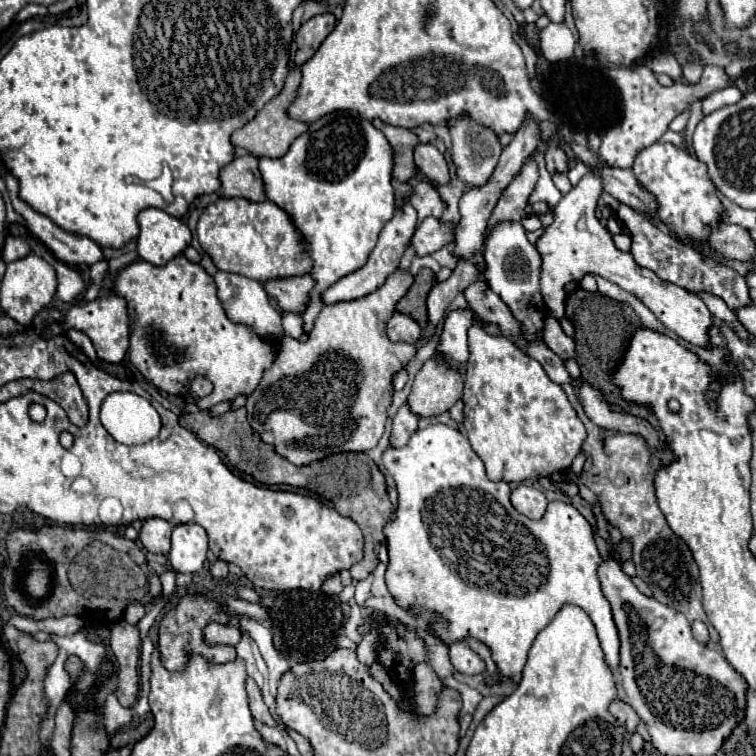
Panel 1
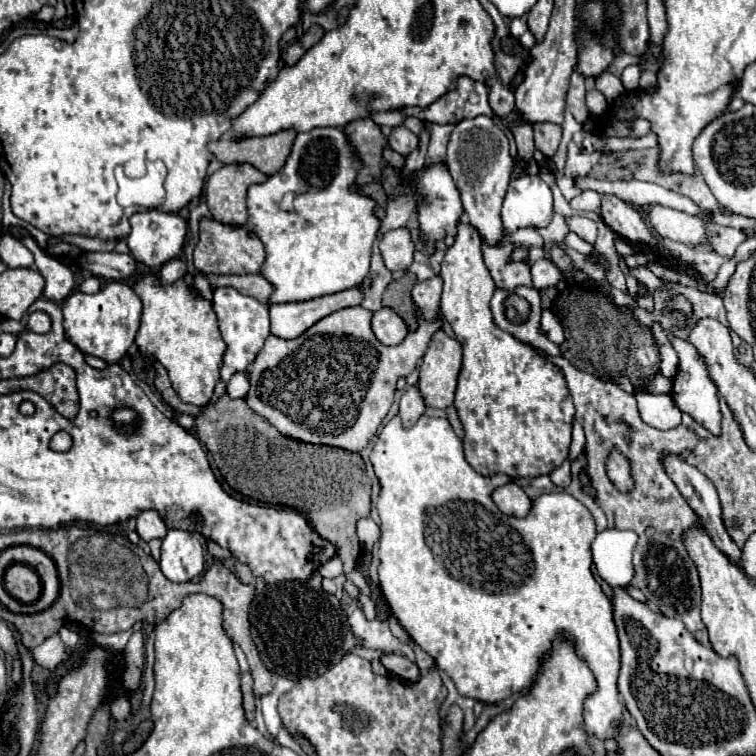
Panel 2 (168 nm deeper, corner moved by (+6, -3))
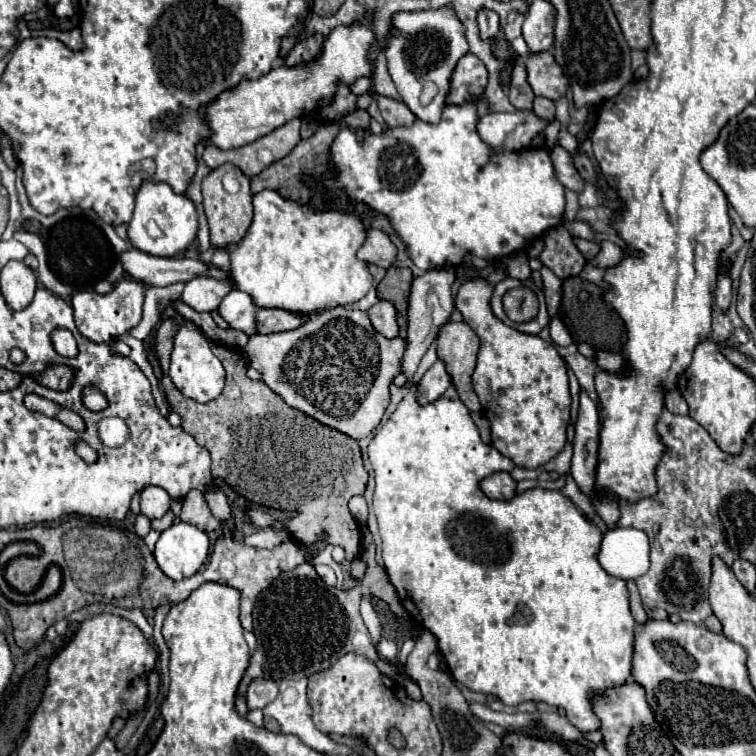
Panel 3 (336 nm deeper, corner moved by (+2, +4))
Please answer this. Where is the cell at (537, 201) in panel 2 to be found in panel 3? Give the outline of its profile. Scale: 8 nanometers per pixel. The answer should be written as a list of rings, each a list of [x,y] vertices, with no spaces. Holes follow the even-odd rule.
[[[469,103],[469,105],[447,105],[447,107],[443,109],[443,117],[441,117],[439,125],[427,125],[427,123],[423,123],[423,121],[417,119],[417,121],[413,123],[413,127],[387,129],[387,131],[383,131],[381,135],[367,133],[367,135],[363,137],[363,141],[357,141],[355,133],[349,131],[347,127],[343,127],[343,129],[339,131],[339,135],[335,137],[333,147],[331,147],[331,151],[333,151],[333,163],[337,165],[339,175],[337,175],[337,177],[327,175],[321,183],[323,183],[325,189],[341,187],[341,189],[345,189],[345,193],[347,193],[349,199],[353,199],[353,201],[363,201],[363,203],[369,205],[371,209],[385,213],[385,215],[391,219],[391,223],[393,223],[393,227],[395,227],[397,235],[409,245],[411,259],[413,259],[413,263],[415,263],[419,269],[429,271],[429,269],[437,269],[437,267],[457,267],[457,265],[463,261],[463,255],[465,255],[467,251],[475,253],[475,255],[481,257],[481,259],[501,259],[501,257],[507,257],[507,255],[519,251],[523,245],[527,245],[529,239],[537,237],[539,233],[543,235],[547,229],[557,227],[557,225],[561,223],[561,215],[563,215],[563,211],[565,211],[565,195],[563,195],[565,187],[557,181],[555,171],[553,171],[553,163],[551,163],[551,159],[549,159],[549,155],[547,155],[545,149],[525,149],[525,151],[519,151],[519,153],[495,155],[495,153],[479,139],[479,135],[477,135],[477,131],[475,131],[475,123],[477,123],[475,105]]]

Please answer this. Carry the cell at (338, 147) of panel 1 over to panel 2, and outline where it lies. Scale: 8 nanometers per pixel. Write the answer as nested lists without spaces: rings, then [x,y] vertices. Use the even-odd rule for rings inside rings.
[[[313,128],[311,132],[297,134],[291,156],[277,174],[269,176],[269,180],[263,184],[249,186],[247,194],[249,218],[245,228],[249,230],[249,234],[257,236],[265,246],[265,262],[261,264],[259,274],[269,284],[273,284],[269,304],[305,302],[319,296],[357,288],[363,284],[369,272],[371,248],[373,240],[377,238],[379,220],[373,212],[375,202],[355,192],[353,182],[359,168],[361,160],[349,146],[349,140],[341,128]],[[289,192],[295,194],[295,212],[283,212],[279,208],[279,202]]]

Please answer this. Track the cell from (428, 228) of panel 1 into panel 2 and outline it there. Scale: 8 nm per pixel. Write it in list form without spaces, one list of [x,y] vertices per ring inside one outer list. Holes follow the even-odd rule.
[[[407,228],[385,232],[379,240],[379,250],[383,256],[383,264],[391,272],[407,270],[413,262],[413,242]]]

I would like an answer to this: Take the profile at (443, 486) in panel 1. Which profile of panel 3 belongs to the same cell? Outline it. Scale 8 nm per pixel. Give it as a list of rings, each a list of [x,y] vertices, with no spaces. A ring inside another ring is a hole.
[[[415,387],[403,397],[397,405],[395,413],[387,419],[383,427],[377,429],[371,445],[369,445],[369,461],[375,469],[375,495],[373,509],[379,521],[379,533],[383,541],[383,561],[389,581],[397,589],[397,595],[403,605],[411,605],[413,617],[429,629],[437,637],[439,651],[443,653],[447,667],[455,681],[465,685],[469,691],[485,693],[497,697],[505,705],[519,705],[523,701],[543,701],[553,707],[563,707],[567,711],[567,719],[583,733],[597,731],[601,727],[599,717],[593,711],[595,699],[603,697],[609,687],[621,687],[631,677],[631,657],[633,657],[633,633],[635,621],[629,611],[629,591],[625,581],[609,575],[597,561],[597,551],[601,543],[601,529],[585,517],[585,513],[561,491],[551,489],[529,489],[529,493],[515,495],[511,501],[493,501],[481,491],[481,479],[503,471],[513,469],[513,461],[505,459],[497,449],[485,445],[479,437],[475,423],[471,421],[469,409],[459,401],[437,399],[425,407],[421,407],[415,399]]]

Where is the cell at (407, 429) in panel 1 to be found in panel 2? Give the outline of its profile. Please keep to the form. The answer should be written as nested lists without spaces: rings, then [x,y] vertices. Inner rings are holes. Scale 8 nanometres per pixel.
[[[417,384],[409,386],[405,390],[405,394],[401,396],[401,404],[399,404],[399,416],[403,420],[403,426],[405,428],[413,426],[417,422],[417,418],[425,412],[425,408],[427,406],[425,406],[425,400],[423,400]]]

